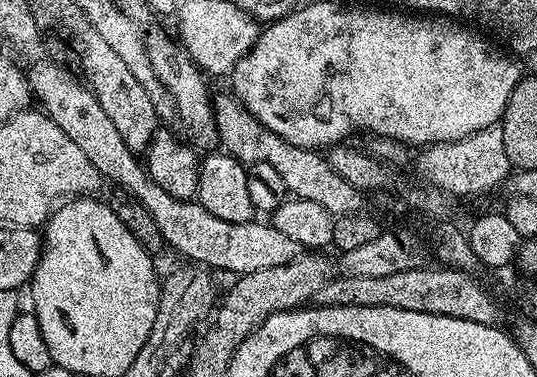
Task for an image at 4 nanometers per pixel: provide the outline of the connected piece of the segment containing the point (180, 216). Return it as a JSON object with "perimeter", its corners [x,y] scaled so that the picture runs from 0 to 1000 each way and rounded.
{"perimeter":[[[67,156],[60,180],[50,180],[48,196],[65,271],[82,302],[97,313],[101,332],[108,332],[115,353],[123,353],[123,363],[130,363],[130,374],[138,374],[138,385],[160,406],[160,416],[168,416],[186,467],[246,515],[240,520],[261,538],[264,554],[279,565],[279,576],[287,576],[287,597],[294,597],[294,618],[302,618],[307,647],[354,684],[348,690],[451,732],[503,714],[505,706],[538,700],[566,671],[555,639],[527,623],[505,589],[413,586],[413,576],[399,576],[399,565],[389,565],[371,533],[317,523],[309,501],[302,501],[277,469],[274,440],[263,424],[261,432],[253,424],[259,419],[238,393],[235,374],[227,374],[220,342],[212,342],[205,310],[197,310],[190,279],[181,268],[179,249],[101,159]]]}

